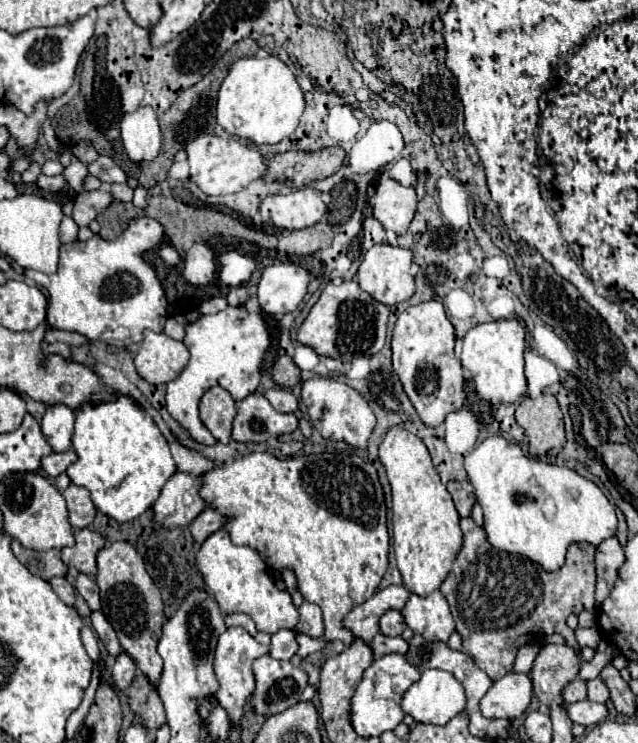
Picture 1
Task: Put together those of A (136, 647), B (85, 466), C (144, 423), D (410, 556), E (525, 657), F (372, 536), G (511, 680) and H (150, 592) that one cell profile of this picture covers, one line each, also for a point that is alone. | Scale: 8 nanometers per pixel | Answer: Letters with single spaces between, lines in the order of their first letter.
A H
B C
D
E
F
G

